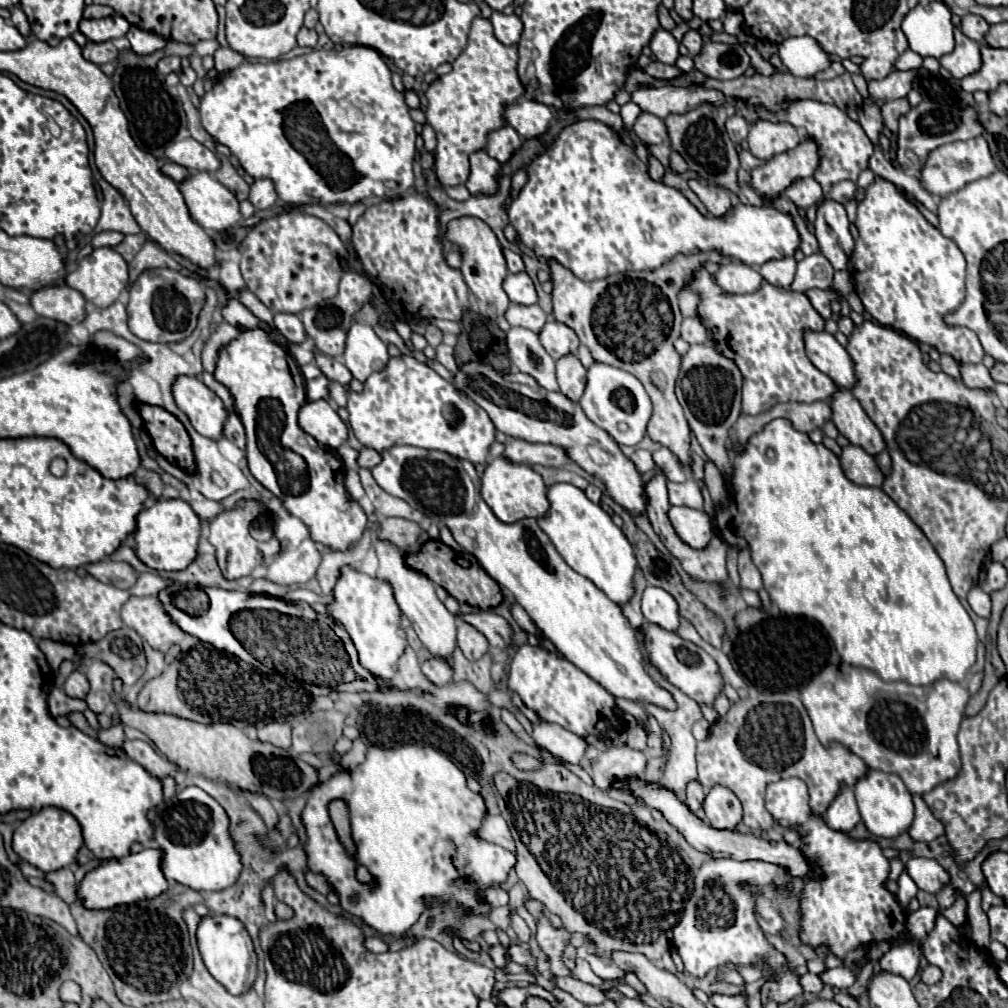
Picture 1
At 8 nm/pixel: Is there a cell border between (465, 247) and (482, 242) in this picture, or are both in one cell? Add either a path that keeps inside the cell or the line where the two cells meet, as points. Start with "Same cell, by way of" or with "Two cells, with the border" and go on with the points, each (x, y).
Same cell, by way of (473, 244)

